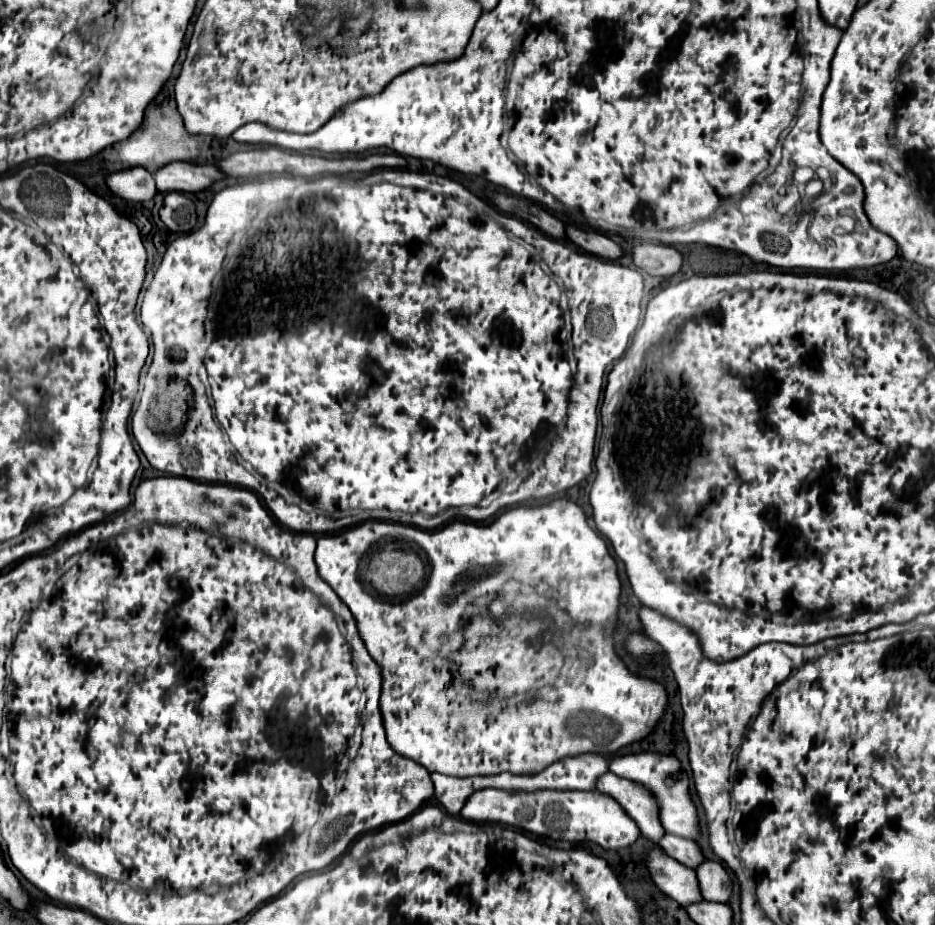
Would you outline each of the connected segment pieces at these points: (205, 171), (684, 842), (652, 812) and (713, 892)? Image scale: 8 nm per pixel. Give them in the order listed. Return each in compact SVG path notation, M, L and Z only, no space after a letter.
M170 163L154 173L156 187L162 193L168 191L202 191L208 189L214 181L224 179L226 175L216 169L216 165L194 165L194 163Z
M666 833L658 845L660 845L672 859L680 861L680 863L686 865L686 867L696 869L696 865L700 865L700 861L704 861L704 855L702 855L700 847L698 847L692 839L684 839L684 837Z
M606 773L598 779L598 791L612 795L622 809L636 821L642 835L654 843L666 833L660 825L660 809L656 809L656 801L652 801L652 793L644 789L644 785L636 785L634 781L624 781L614 773Z
M704 861L696 869L698 881L700 881L700 891L706 901L716 901L716 903L728 903L732 897L732 877L724 869L722 863L718 861Z

